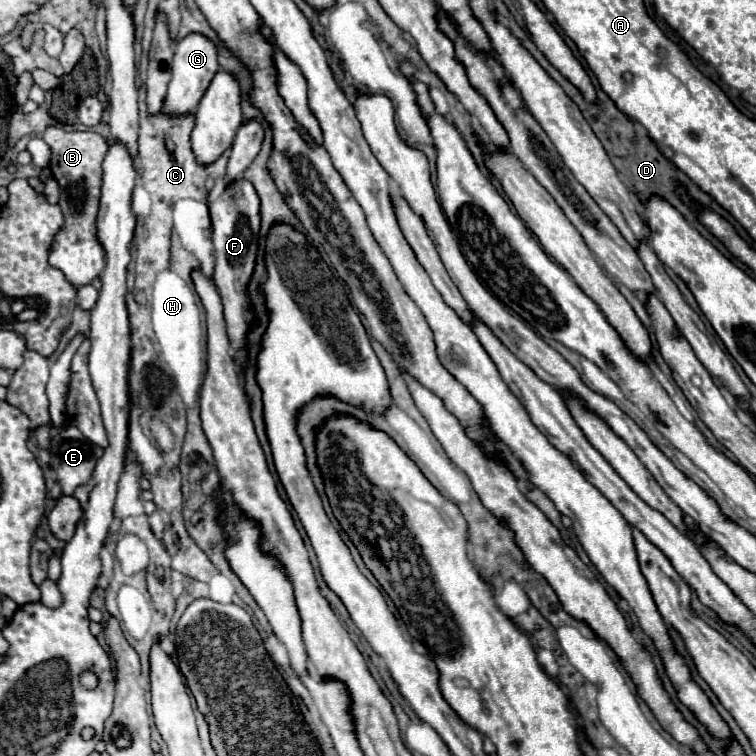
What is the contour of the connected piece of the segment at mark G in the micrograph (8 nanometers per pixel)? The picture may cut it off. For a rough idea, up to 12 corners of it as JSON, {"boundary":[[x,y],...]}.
{"boundary":[[176,42],[166,112],[194,112],[218,72],[216,42]]}

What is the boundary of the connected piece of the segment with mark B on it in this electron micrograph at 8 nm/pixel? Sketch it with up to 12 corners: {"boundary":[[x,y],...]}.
{"boundary":[[44,132],[64,230],[50,264],[74,288],[106,268],[100,134]]}

